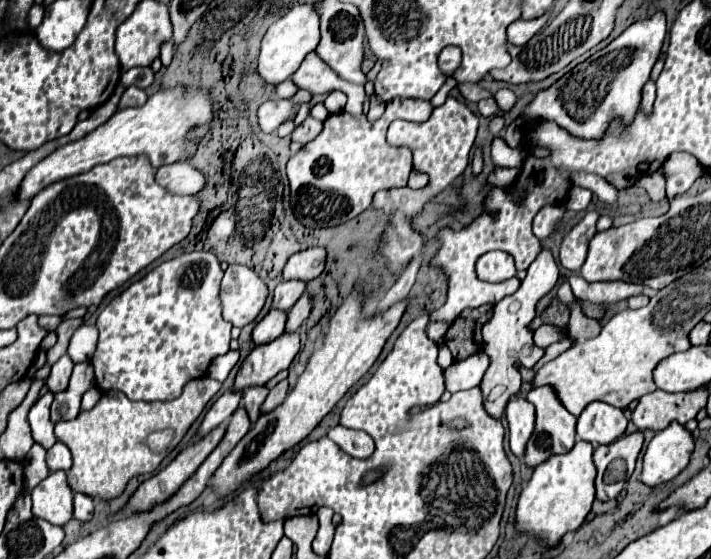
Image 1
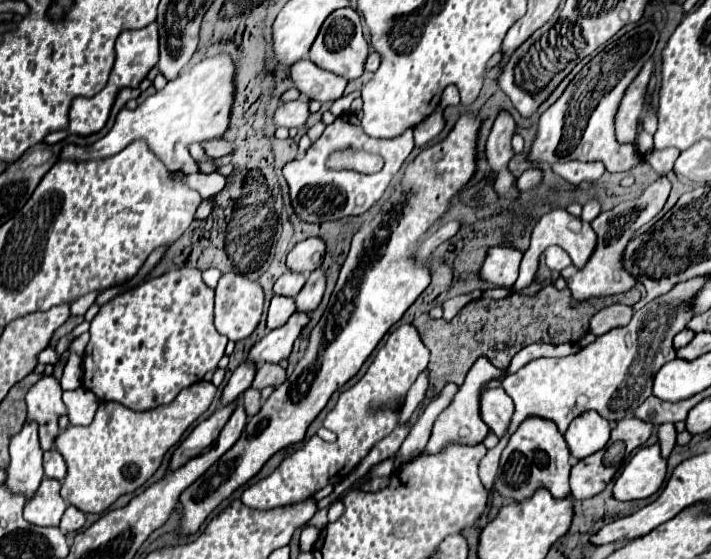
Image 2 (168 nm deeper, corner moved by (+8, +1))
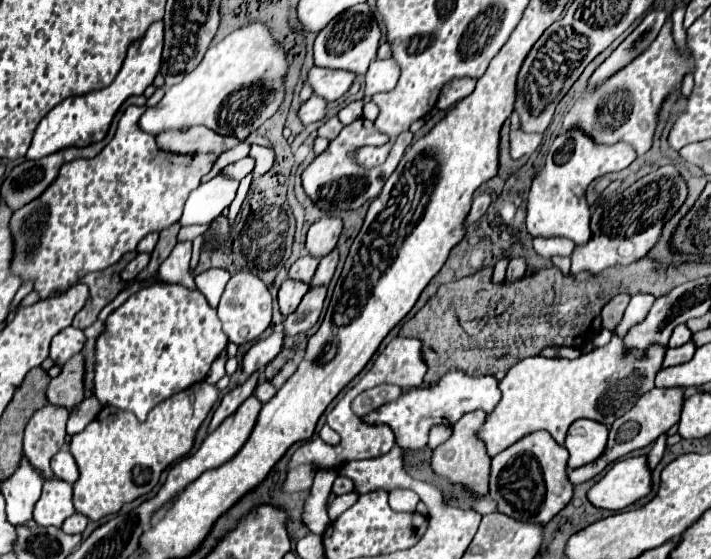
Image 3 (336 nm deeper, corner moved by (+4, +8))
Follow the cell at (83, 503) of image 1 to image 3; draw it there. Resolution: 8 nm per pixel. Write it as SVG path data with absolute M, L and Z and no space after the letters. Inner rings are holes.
M73 514L73 516L69 516L65 522L63 522L63 532L67 532L67 534L81 534L83 530L85 530L85 526L87 526L87 518L85 516L81 516L81 514Z

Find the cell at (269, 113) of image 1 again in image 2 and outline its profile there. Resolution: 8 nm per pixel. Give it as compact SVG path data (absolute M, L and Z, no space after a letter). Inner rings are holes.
M303 95L297 101L287 101L281 103L275 113L273 113L273 123L277 127L287 127L287 129L297 129L301 127L309 117L309 107L307 107L307 99L303 99Z

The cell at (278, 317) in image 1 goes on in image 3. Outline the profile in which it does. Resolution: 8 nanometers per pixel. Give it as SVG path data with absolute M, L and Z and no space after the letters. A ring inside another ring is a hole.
M285 280L279 288L279 308L283 316L289 316L291 312L297 310L301 298L305 296L305 292L309 290L309 284L301 282L301 280Z

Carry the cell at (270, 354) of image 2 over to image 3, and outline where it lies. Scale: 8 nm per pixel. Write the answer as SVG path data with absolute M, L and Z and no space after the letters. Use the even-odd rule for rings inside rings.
M311 286L309 292L303 296L299 308L287 316L287 320L283 324L285 334L295 336L295 334L301 334L301 332L307 332L309 328L313 328L323 310L325 296L327 296L327 286Z

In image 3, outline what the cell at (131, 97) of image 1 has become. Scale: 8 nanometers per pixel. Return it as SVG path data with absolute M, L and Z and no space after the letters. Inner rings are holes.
M129 106L119 120L119 126L117 126L117 132L115 132L113 140L101 150L99 156L95 156L91 160L73 160L73 162L61 166L59 178L39 198L35 198L27 206L15 210L15 214L11 218L11 232L13 232L13 240L15 240L15 256L13 256L13 262L11 262L11 270L13 270L13 274L19 274L23 280L33 278L35 280L35 290L39 292L41 298L47 298L55 290L67 290L69 286L77 284L77 280L81 280L89 272L99 272L99 270L105 270L105 268L113 266L115 262L119 262L119 258L123 254L133 252L143 236L147 236L149 232L161 232L163 228L175 224L181 218L183 204L185 204L187 196L191 194L191 190L195 190L201 184L201 178L213 168L215 160L219 158L217 154L171 154L171 152L159 150L157 144L155 144L155 136L151 136L149 132L143 132L137 124L139 118L143 116L143 112L145 112L145 106L141 106L141 108L139 106Z

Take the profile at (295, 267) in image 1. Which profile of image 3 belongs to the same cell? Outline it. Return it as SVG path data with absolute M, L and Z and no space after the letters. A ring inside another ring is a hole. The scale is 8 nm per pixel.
M323 216L309 228L305 248L309 250L311 256L317 256L317 258L327 256L335 248L341 236L341 230L343 230L343 222L339 218Z

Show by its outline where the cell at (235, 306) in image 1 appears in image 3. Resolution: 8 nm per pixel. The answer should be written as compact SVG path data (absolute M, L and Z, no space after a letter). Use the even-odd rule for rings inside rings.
M237 272L235 276L231 276L231 280L221 296L219 308L217 308L217 316L223 324L223 332L227 334L229 342L239 346L239 344L257 340L269 328L271 314L273 314L271 294L263 280L259 280L251 272Z

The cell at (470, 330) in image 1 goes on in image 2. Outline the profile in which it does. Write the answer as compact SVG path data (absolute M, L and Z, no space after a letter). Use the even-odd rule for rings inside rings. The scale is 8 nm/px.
M547 285L533 297L513 293L499 301L485 299L485 297L475 299L467 303L451 321L431 319L429 315L421 315L413 321L413 325L417 327L423 343L431 351L431 361L429 361L431 385L429 385L427 397L437 395L441 387L449 381L461 385L469 367L475 363L479 355L487 355L495 367L507 369L513 355L523 347L531 343L553 343L553 345L573 343L587 331L589 319L597 311L615 303L635 305L637 301L639 301L637 289L631 289L627 293L613 295L613 297L575 301L569 289L557 291L553 285Z

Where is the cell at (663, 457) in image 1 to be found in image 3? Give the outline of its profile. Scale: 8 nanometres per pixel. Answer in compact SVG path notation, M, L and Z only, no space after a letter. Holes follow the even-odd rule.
M645 456L625 458L611 466L611 470L591 486L587 500L601 510L619 512L651 490L651 470Z

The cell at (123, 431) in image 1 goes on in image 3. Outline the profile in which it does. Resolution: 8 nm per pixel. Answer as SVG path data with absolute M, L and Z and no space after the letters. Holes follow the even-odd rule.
M199 382L157 404L145 422L139 422L135 414L125 410L101 408L85 430L71 438L69 450L81 474L73 484L75 510L93 522L99 522L105 516L117 514L125 504L155 490L163 470L191 452L197 430L217 398L217 386Z

